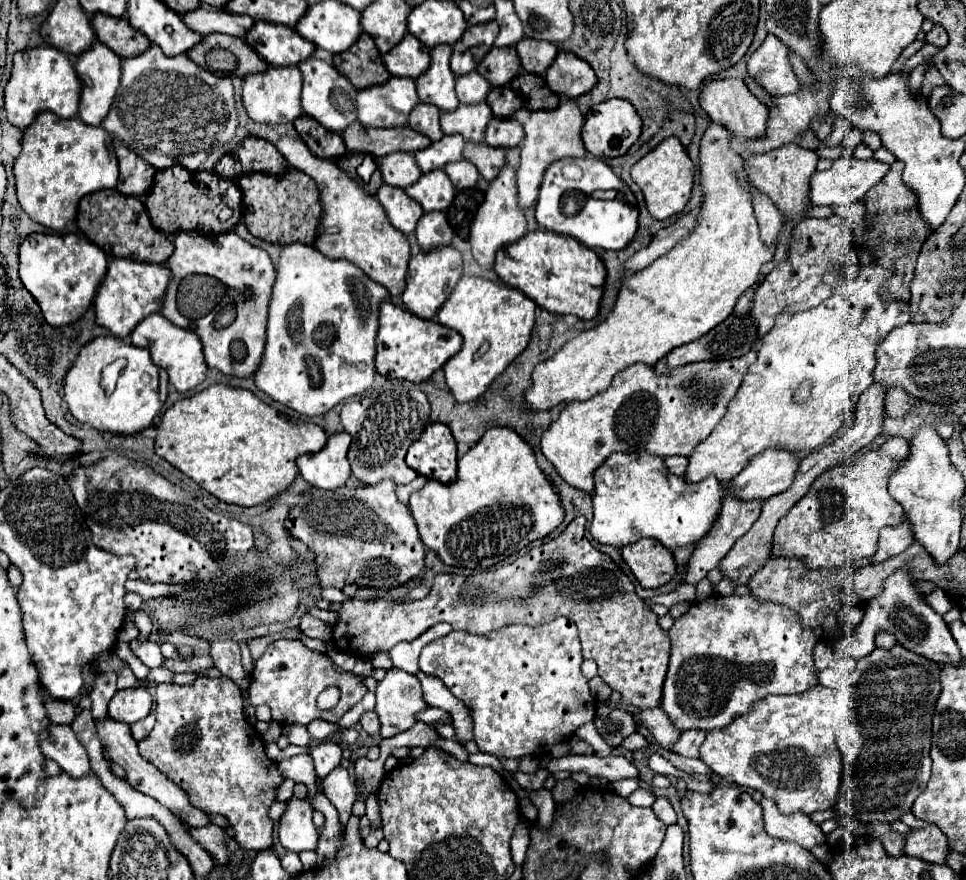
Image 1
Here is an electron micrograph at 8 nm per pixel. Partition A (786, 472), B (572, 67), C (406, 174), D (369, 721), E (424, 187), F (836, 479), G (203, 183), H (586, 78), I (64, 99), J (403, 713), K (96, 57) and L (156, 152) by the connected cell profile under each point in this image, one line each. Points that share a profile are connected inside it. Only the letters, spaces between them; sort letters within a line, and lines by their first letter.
A
B H
C
D
E
F
G
I
J
K
L

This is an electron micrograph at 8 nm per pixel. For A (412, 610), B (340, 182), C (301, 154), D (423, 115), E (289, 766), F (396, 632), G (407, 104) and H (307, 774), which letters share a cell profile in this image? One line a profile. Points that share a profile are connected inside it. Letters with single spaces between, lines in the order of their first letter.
A F
B C
D
E H
G

